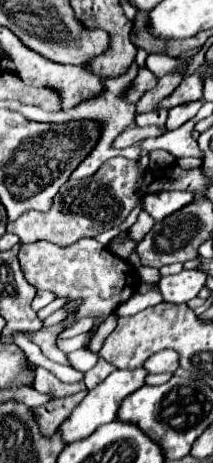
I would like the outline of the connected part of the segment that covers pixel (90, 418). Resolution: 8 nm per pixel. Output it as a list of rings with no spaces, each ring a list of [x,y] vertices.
[[[141,367],[141,369],[133,369],[133,371],[113,371],[103,383],[99,383],[95,389],[91,389],[85,399],[73,409],[73,413],[59,425],[59,435],[63,439],[65,445],[69,443],[75,443],[75,441],[81,441],[81,439],[87,439],[87,435],[91,435],[97,427],[105,425],[105,423],[111,423],[115,421],[115,415],[117,415],[117,409],[121,405],[121,401],[131,395],[133,391],[137,391],[139,387],[145,385],[145,377],[147,377],[147,371]]]

